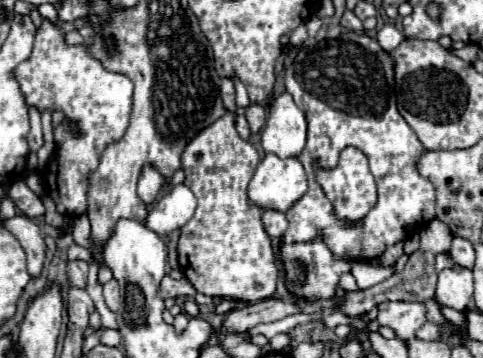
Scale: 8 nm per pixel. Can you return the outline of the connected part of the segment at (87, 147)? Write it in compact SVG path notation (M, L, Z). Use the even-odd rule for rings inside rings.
M44 21L38 29L32 57L18 65L16 75L26 97L26 105L34 105L40 111L54 111L56 107L66 115L66 119L78 121L80 137L72 135L66 121L58 129L54 129L58 149L54 155L54 163L48 163L42 177L46 193L56 203L56 211L62 215L80 217L88 207L88 175L98 167L100 155L106 145L118 141L128 127L134 85L128 77L106 71L100 61L88 55L86 45L64 45L64 33L58 31L50 21Z

